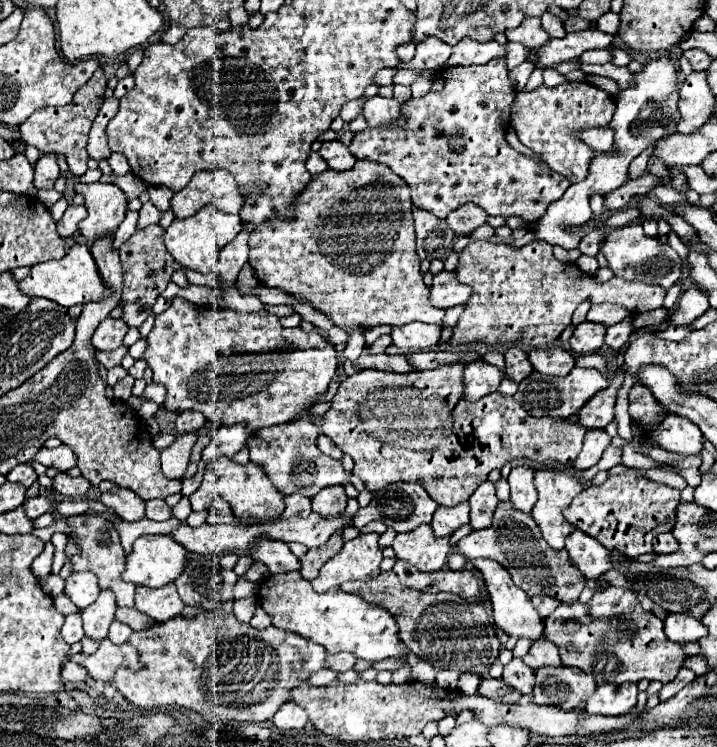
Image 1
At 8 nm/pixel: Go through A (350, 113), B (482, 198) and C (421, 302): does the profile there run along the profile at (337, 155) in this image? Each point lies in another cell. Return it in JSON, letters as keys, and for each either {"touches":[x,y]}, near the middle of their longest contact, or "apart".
{"A":"apart","B":{"touches":[352,153]},"C":{"touches":[343,170]}}

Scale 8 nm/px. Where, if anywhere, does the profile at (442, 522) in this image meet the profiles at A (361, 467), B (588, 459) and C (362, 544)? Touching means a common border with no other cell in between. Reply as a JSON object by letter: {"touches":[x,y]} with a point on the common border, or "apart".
{"A":{"touches":[452,505]},"B":"apart","C":"apart"}

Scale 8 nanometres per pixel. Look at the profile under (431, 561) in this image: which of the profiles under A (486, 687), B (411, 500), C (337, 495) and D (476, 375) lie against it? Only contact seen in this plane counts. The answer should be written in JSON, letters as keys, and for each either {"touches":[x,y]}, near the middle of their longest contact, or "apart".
{"A":"apart","B":{"touches":[413,529]},"C":"apart","D":"apart"}

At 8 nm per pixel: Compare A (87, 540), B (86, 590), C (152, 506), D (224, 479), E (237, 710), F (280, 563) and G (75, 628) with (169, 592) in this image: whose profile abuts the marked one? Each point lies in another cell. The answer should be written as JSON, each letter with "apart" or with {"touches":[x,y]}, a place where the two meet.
{"A":{"touches":[134,595]},"B":"apart","C":"apart","D":"apart","E":{"touches":[167,620]},"F":"apart","G":"apart"}

